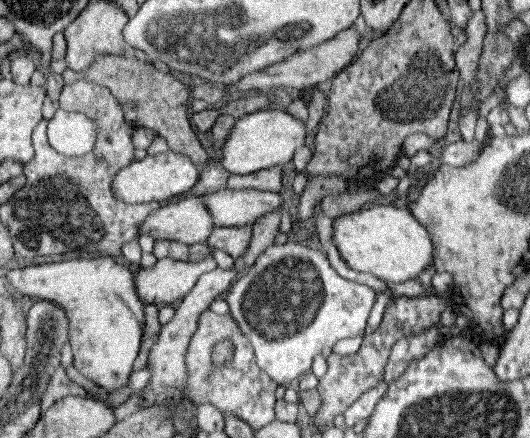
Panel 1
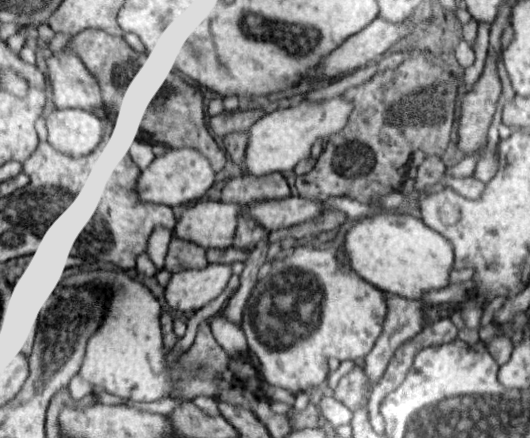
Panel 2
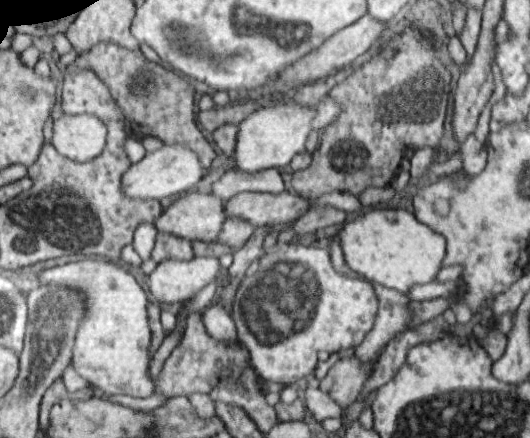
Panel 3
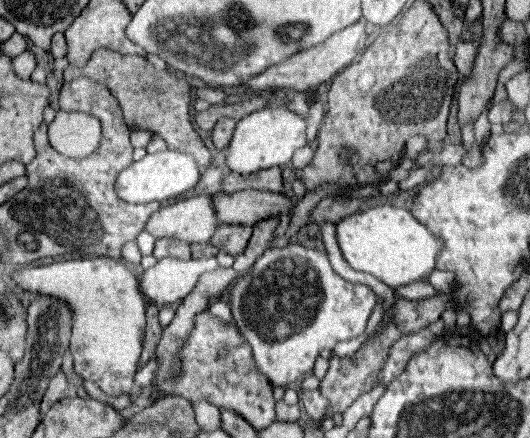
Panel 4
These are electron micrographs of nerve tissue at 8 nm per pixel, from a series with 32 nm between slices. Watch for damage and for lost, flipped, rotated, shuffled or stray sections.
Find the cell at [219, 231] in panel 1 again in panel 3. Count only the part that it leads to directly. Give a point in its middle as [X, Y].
[236, 231]

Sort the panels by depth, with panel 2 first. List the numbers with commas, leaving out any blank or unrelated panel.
2, 3, 4, 1

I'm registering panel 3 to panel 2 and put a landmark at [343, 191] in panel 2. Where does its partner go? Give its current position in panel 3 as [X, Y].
[340, 189]

